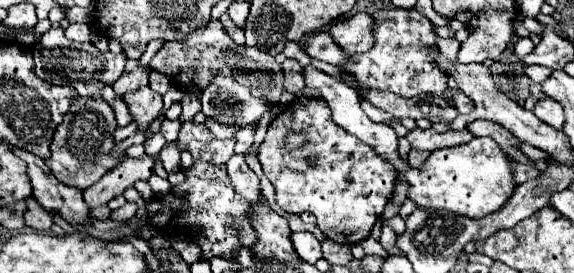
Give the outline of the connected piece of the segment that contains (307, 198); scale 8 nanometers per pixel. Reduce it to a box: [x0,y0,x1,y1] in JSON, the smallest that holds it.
[259,98,395,246]

